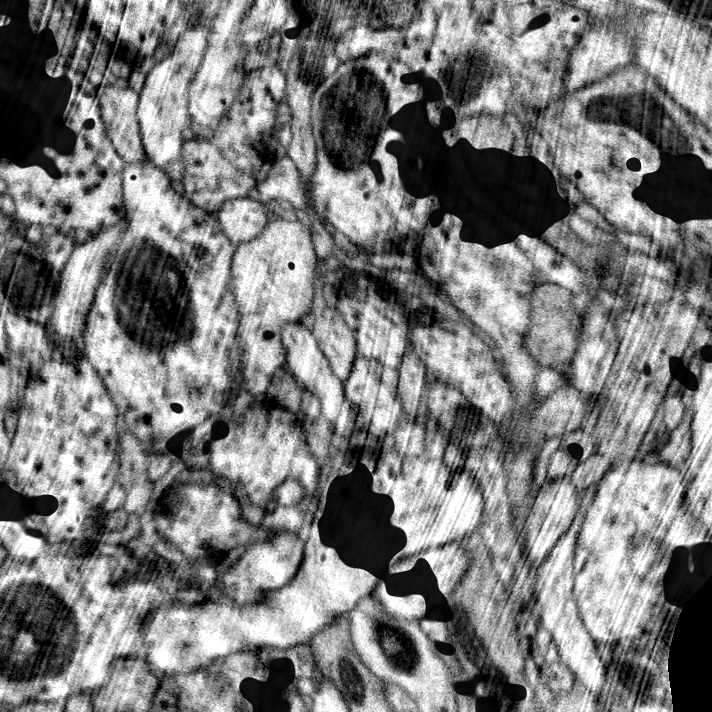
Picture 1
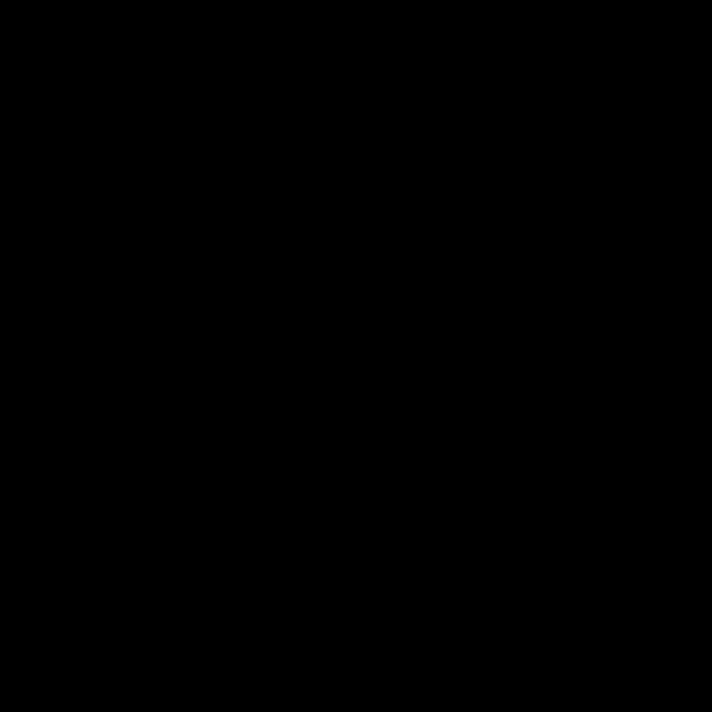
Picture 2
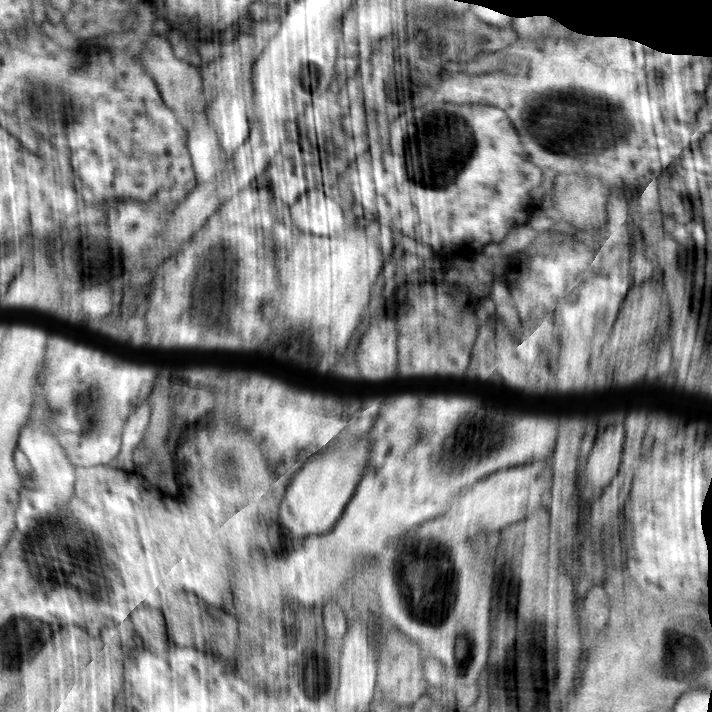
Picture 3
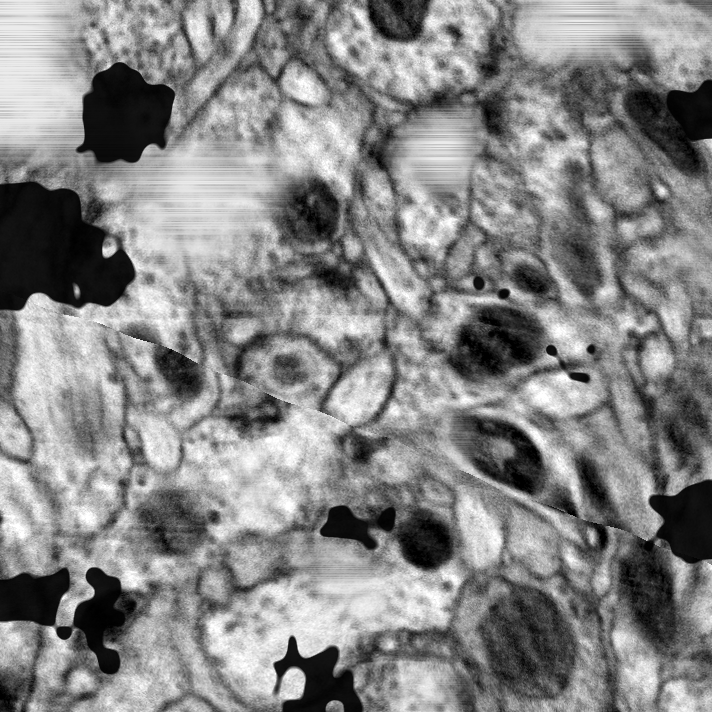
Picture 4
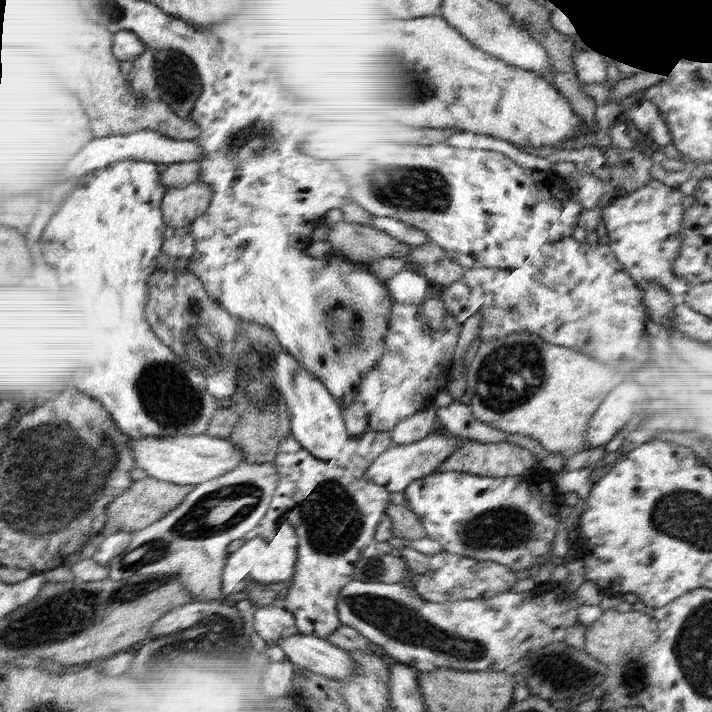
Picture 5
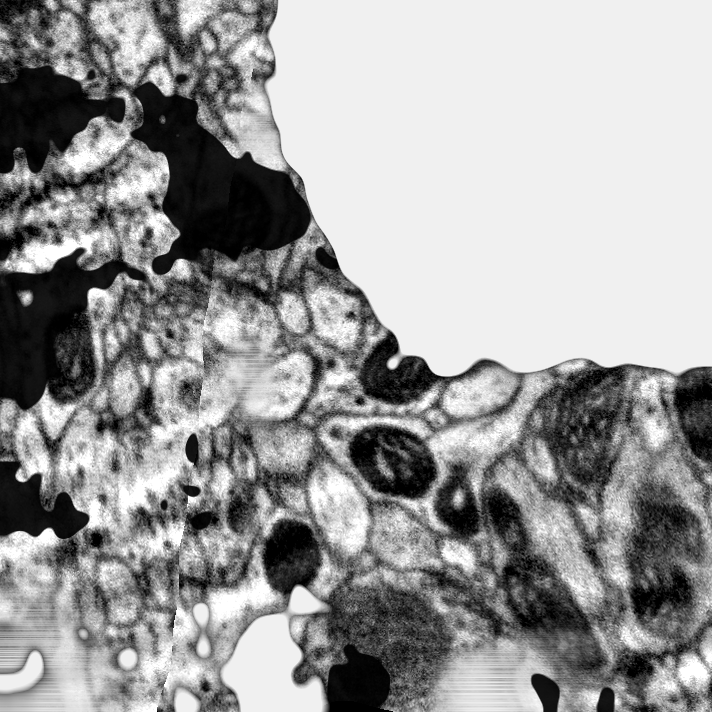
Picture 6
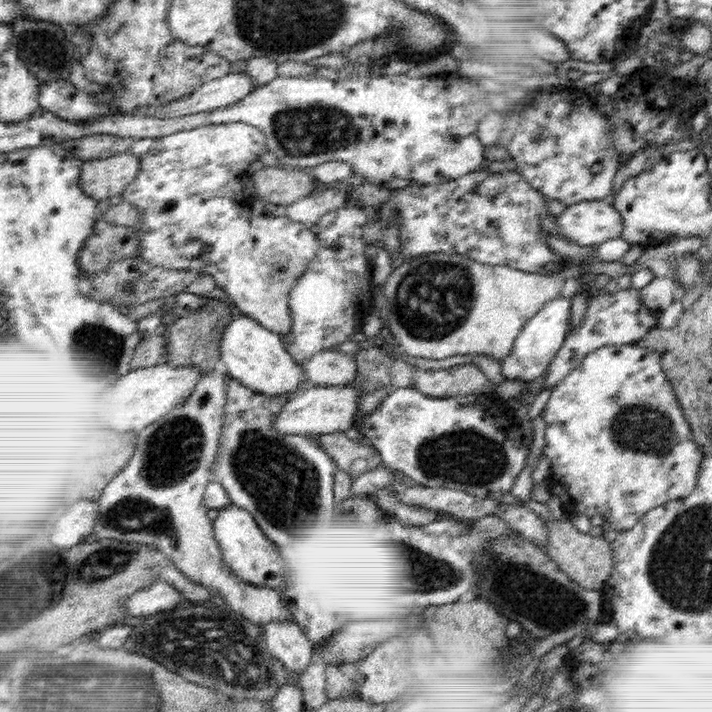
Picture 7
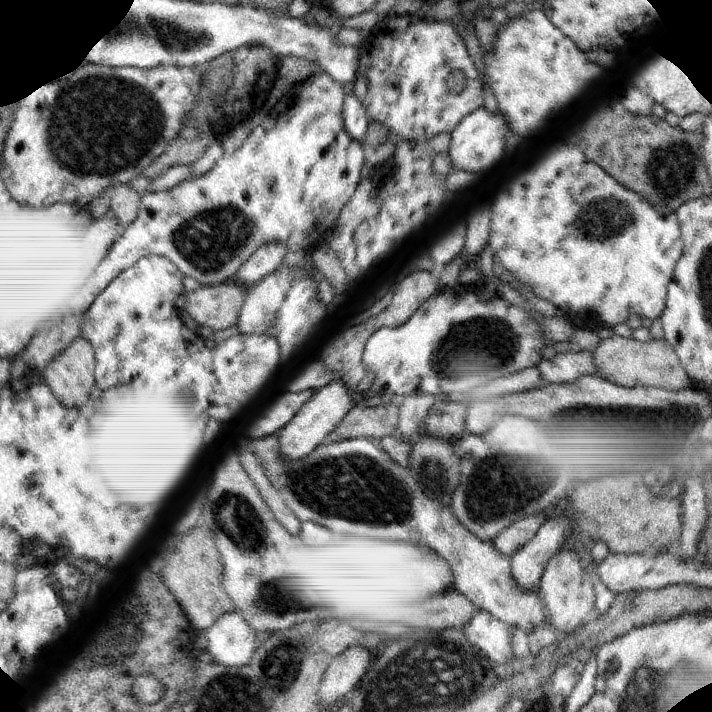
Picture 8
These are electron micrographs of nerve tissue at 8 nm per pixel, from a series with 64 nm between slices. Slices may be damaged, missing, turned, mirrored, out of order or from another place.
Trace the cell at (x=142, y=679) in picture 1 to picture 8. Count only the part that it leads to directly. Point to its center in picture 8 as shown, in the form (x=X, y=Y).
(x=70, y=379)

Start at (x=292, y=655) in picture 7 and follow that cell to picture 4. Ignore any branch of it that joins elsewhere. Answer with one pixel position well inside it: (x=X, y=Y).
(x=657, y=357)

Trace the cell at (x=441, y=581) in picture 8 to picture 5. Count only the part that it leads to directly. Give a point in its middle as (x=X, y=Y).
(x=271, y=556)

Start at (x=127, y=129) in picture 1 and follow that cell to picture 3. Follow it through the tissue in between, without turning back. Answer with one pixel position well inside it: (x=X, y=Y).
(x=180, y=85)

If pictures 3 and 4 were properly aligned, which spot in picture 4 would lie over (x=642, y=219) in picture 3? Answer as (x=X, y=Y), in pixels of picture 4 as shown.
(x=582, y=75)

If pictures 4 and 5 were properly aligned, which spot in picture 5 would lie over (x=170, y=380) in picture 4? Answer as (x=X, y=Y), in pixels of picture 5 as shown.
(x=404, y=173)

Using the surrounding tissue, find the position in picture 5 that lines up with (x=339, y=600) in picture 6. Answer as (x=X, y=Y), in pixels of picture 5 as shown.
(x=116, y=439)

